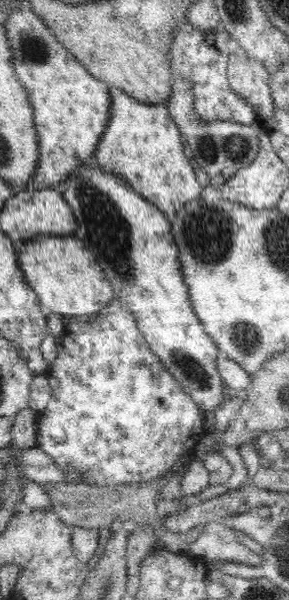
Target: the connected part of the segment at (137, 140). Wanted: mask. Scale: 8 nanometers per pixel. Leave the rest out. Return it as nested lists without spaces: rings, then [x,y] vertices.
[[[108,84],[107,87],[112,106],[110,106],[108,126],[106,126],[95,152],[97,167],[105,173],[123,177],[134,191],[140,193],[148,202],[155,204],[166,214],[174,214],[185,202],[198,199],[205,187],[196,181],[196,172],[194,172],[196,167],[192,162],[192,157],[187,150],[178,125],[174,123],[165,104],[145,104],[126,95],[123,90],[112,84]]]

